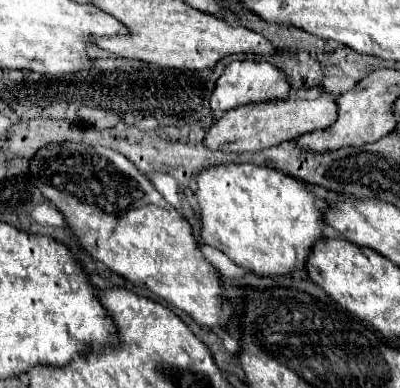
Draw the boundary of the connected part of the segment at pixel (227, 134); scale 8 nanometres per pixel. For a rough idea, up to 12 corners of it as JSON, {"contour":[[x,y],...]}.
{"contour":[[289,97],[223,113],[205,145],[261,151],[337,119],[335,97]]}

